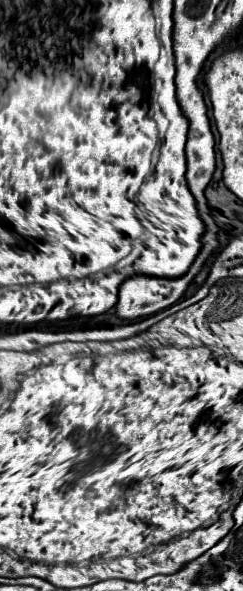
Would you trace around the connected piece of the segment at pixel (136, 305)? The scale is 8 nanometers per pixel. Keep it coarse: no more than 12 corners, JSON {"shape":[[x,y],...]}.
{"shape":[[206,227],[190,271],[178,279],[136,275],[120,285],[116,315],[126,321],[174,305],[218,249]]}

